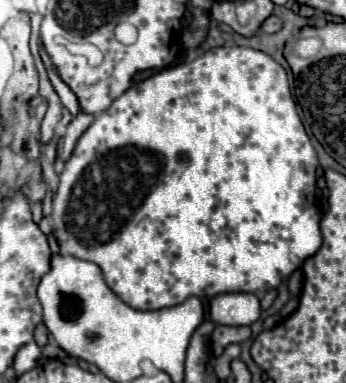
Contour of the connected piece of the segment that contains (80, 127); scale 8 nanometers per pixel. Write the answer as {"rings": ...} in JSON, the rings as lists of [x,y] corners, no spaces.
{"rings":[[[78,112],[78,116],[68,124],[66,134],[64,134],[64,138],[62,138],[62,140],[64,140],[64,152],[62,152],[64,160],[68,160],[68,158],[70,158],[70,154],[72,154],[74,146],[76,146],[78,138],[80,138],[80,136],[82,136],[82,132],[92,124],[92,120],[94,120],[94,116],[92,116],[92,114]]]}

